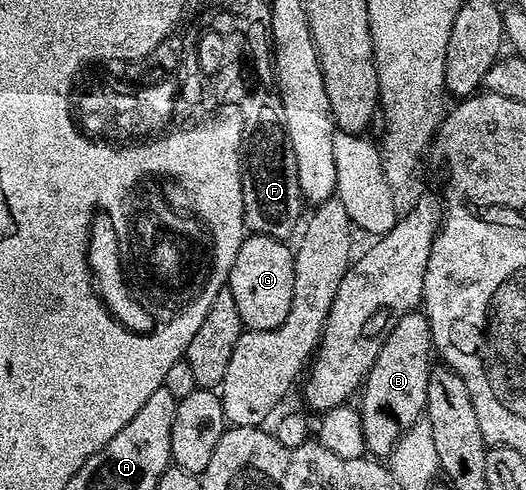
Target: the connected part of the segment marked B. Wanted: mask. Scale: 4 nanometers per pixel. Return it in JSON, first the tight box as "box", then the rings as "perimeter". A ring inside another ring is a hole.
{"box":[358,312,433,460],"perimeter":[[[413,312],[402,316],[402,320],[394,324],[390,336],[386,336],[386,344],[382,344],[378,360],[374,360],[367,378],[364,379],[364,396],[358,403],[365,451],[369,455],[380,460],[387,459],[404,431],[421,421],[426,410],[428,381],[433,365],[432,325],[428,322],[427,314]]]}

